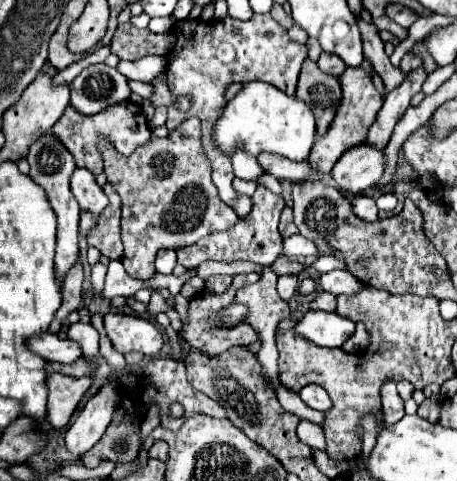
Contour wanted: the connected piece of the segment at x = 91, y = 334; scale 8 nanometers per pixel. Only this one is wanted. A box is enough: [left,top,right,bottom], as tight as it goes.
[69,322,99,360]

